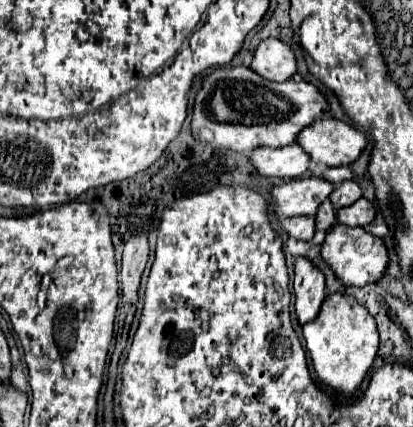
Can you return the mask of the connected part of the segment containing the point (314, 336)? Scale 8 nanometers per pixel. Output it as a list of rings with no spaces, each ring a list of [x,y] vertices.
[[[332,293],[322,303],[316,319],[306,323],[302,331],[318,379],[346,395],[354,393],[356,387],[360,387],[360,383],[364,381],[378,351],[376,321],[368,313],[368,309],[360,305],[352,295]]]

